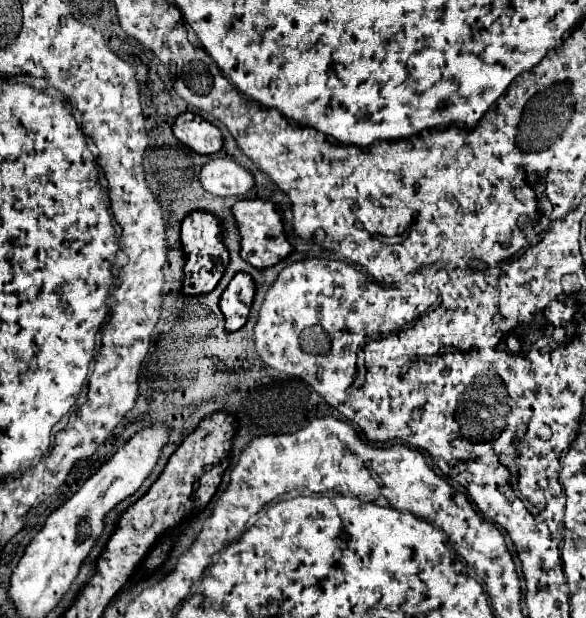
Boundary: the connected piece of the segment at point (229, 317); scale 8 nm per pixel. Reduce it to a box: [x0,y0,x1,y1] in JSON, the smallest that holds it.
[220,272,256,332]

